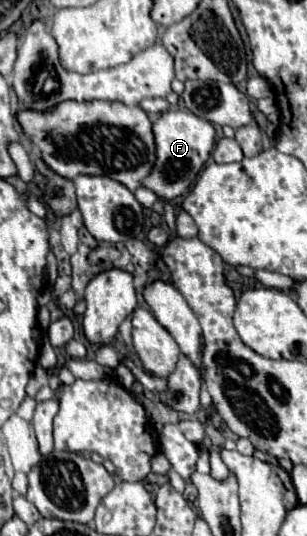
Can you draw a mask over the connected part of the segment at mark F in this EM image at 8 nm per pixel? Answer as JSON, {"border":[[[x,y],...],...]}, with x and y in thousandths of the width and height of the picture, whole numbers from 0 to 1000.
{"border":[[[537,207],[511,218],[498,229],[505,248],[505,271],[511,271],[511,304],[479,334],[466,334],[466,349],[505,356],[537,375],[564,375],[583,364],[609,360],[629,338],[642,334],[642,323],[681,297],[681,285],[700,274],[700,237],[648,222],[642,215],[616,207]]]}

